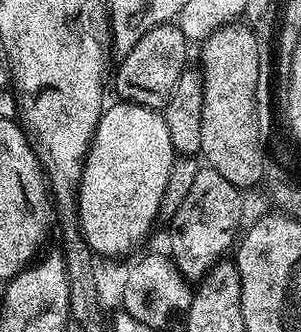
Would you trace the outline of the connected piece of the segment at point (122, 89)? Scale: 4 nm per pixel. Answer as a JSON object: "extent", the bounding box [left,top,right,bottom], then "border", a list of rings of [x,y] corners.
{"extent":[117,23,190,110],"border":[[[177,23],[157,25],[129,53],[120,58],[121,66],[117,69],[117,97],[130,101],[133,105],[142,105],[148,109],[164,110],[172,97],[176,84],[187,70],[185,60],[189,57],[190,42]]]}

